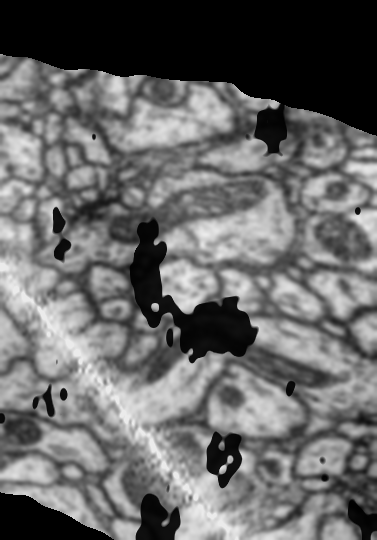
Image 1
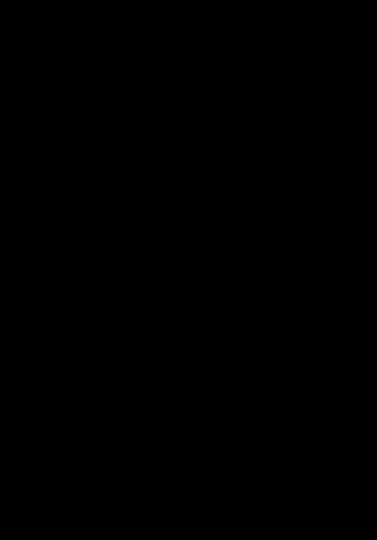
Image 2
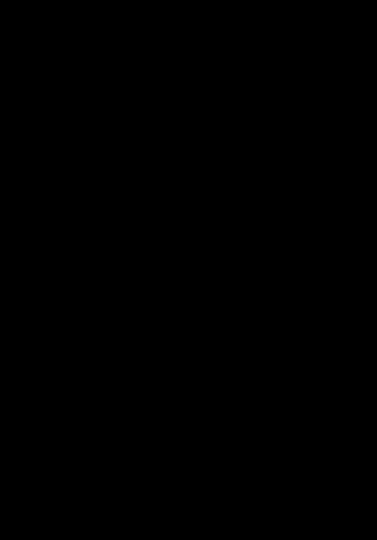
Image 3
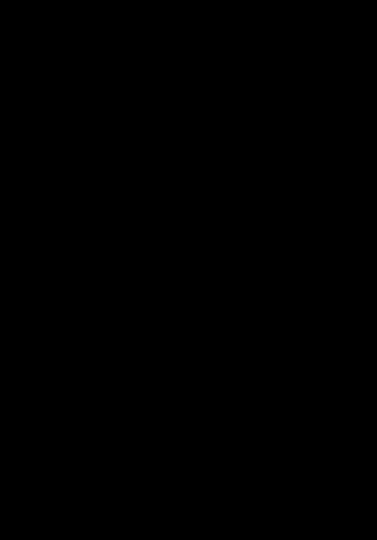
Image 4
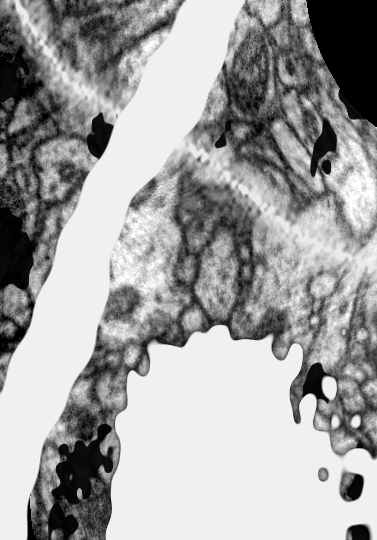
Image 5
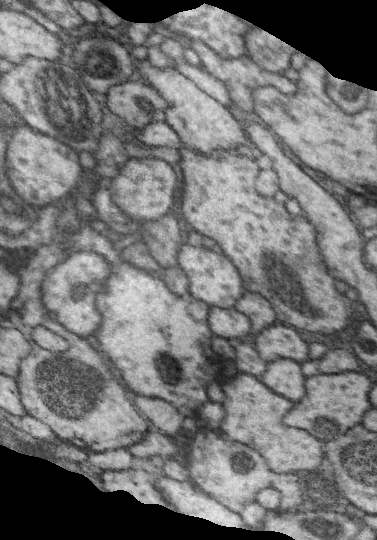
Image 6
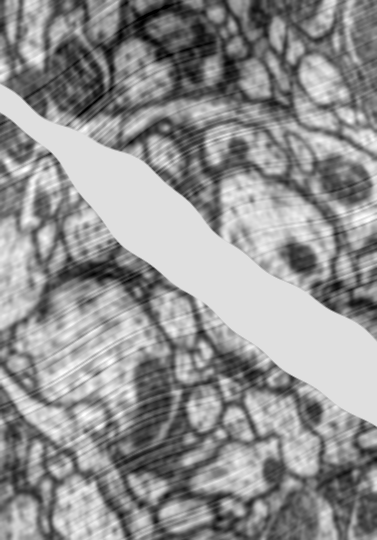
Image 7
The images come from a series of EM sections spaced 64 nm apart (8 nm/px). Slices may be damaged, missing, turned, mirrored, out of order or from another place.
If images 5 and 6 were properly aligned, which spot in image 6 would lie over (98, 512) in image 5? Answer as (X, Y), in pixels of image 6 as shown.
(321, 488)

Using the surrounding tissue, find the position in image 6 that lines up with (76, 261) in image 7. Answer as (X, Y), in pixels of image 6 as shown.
(178, 176)

